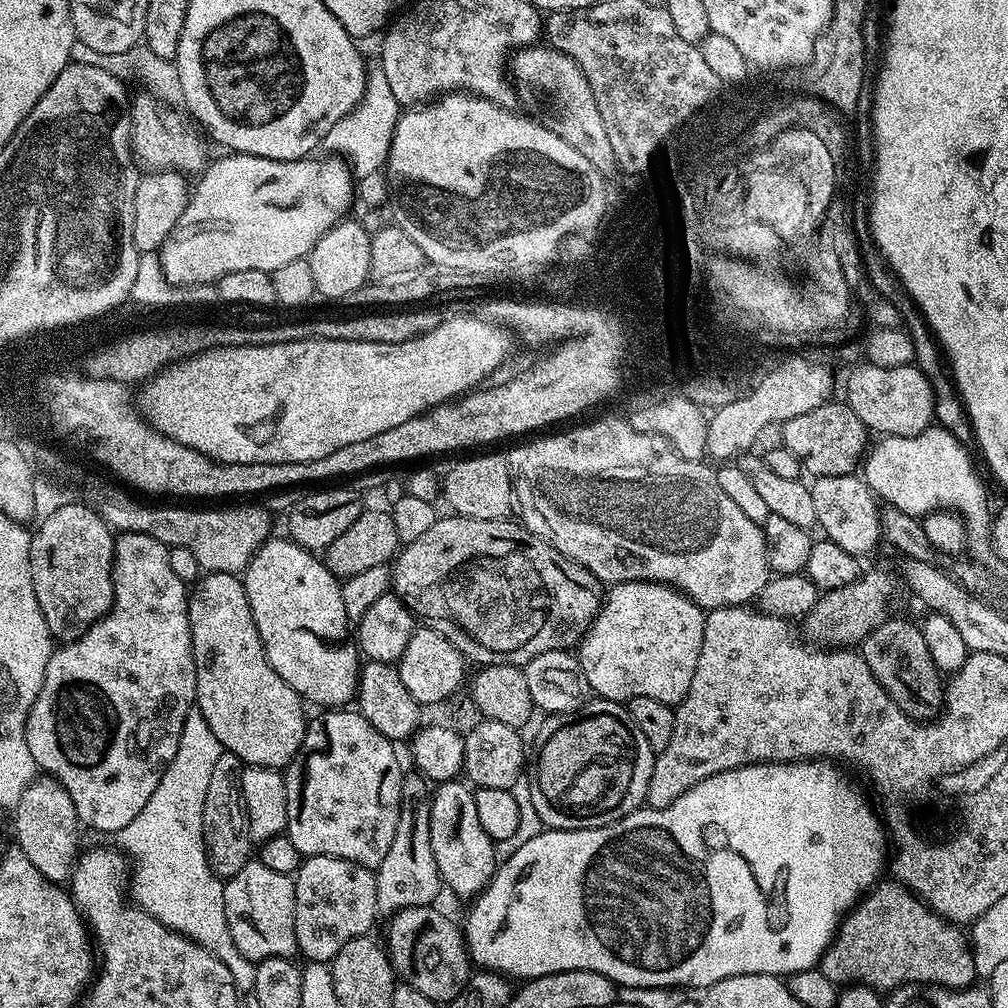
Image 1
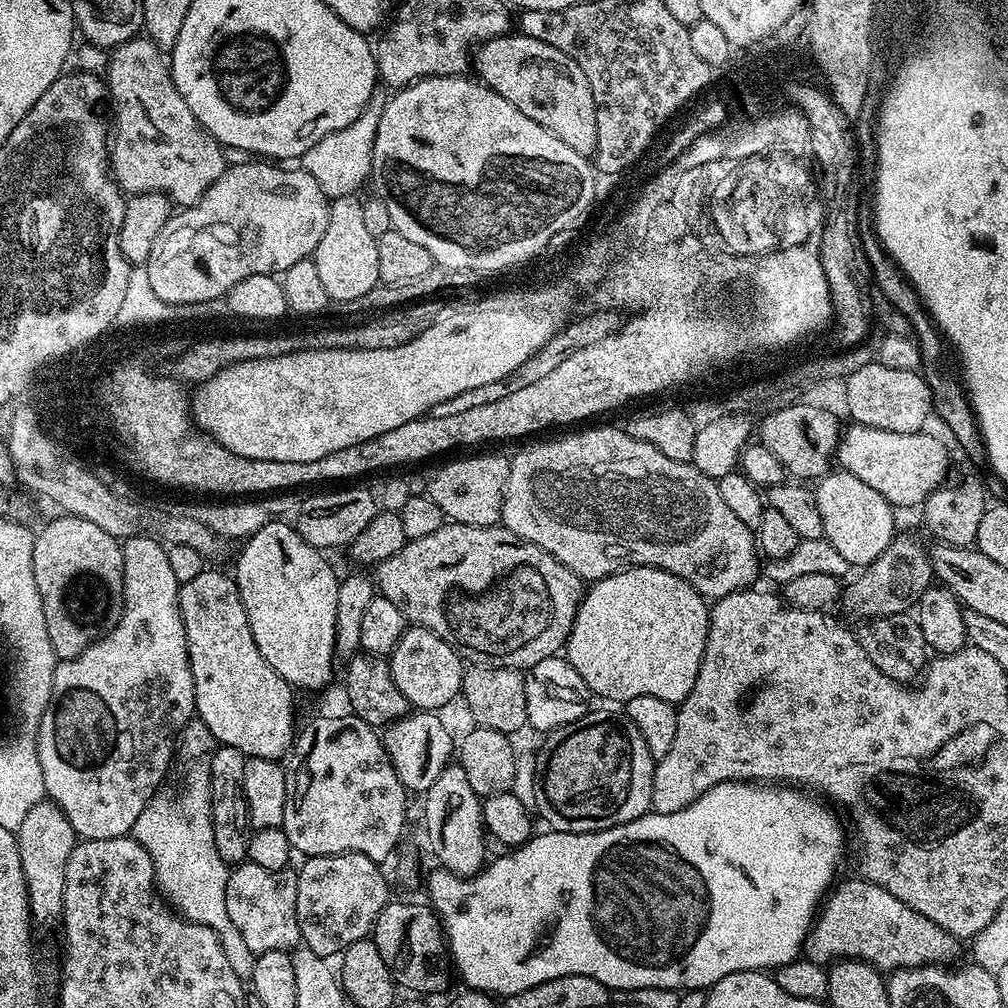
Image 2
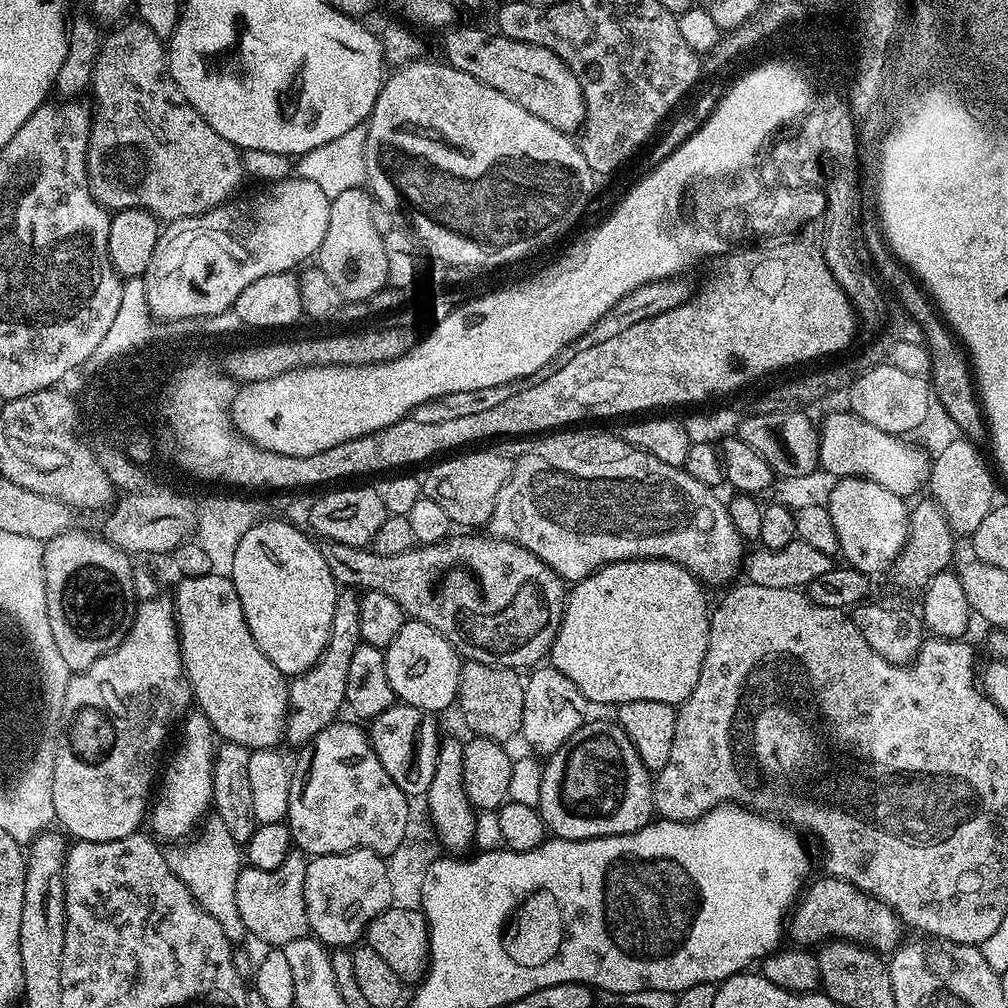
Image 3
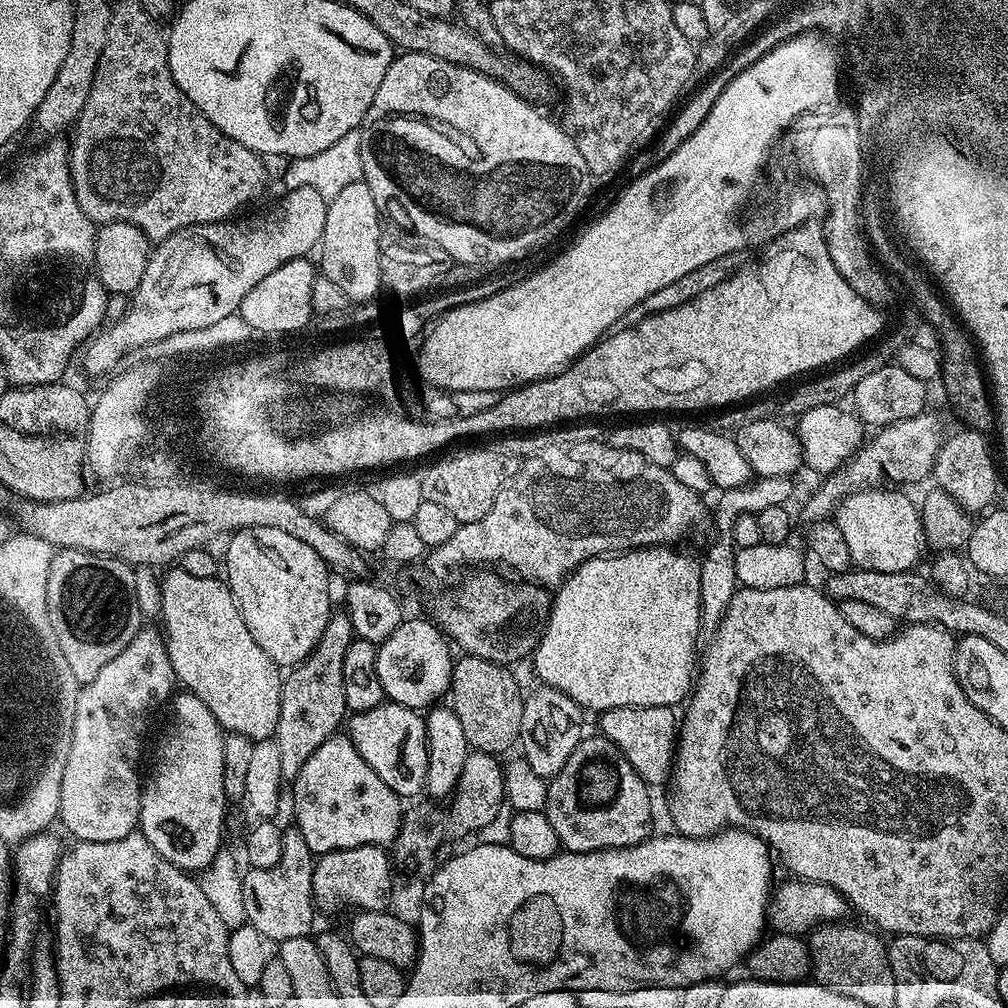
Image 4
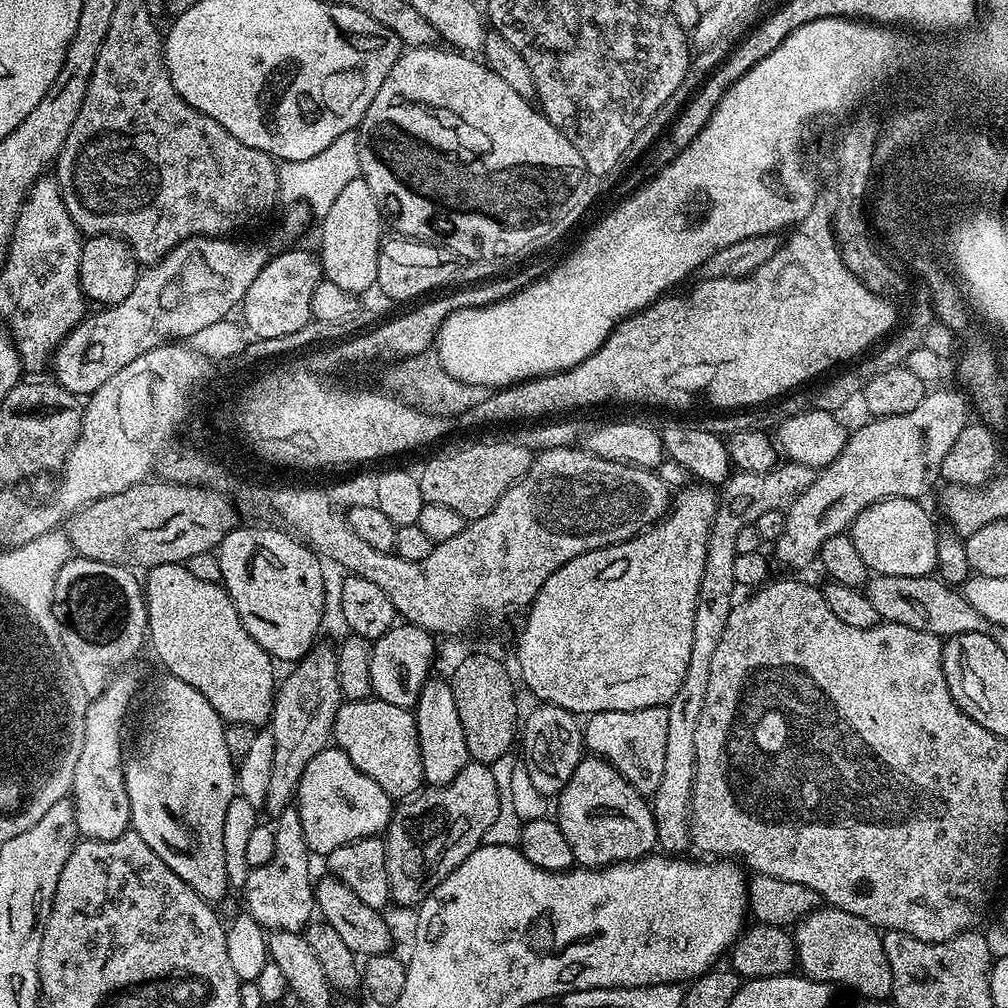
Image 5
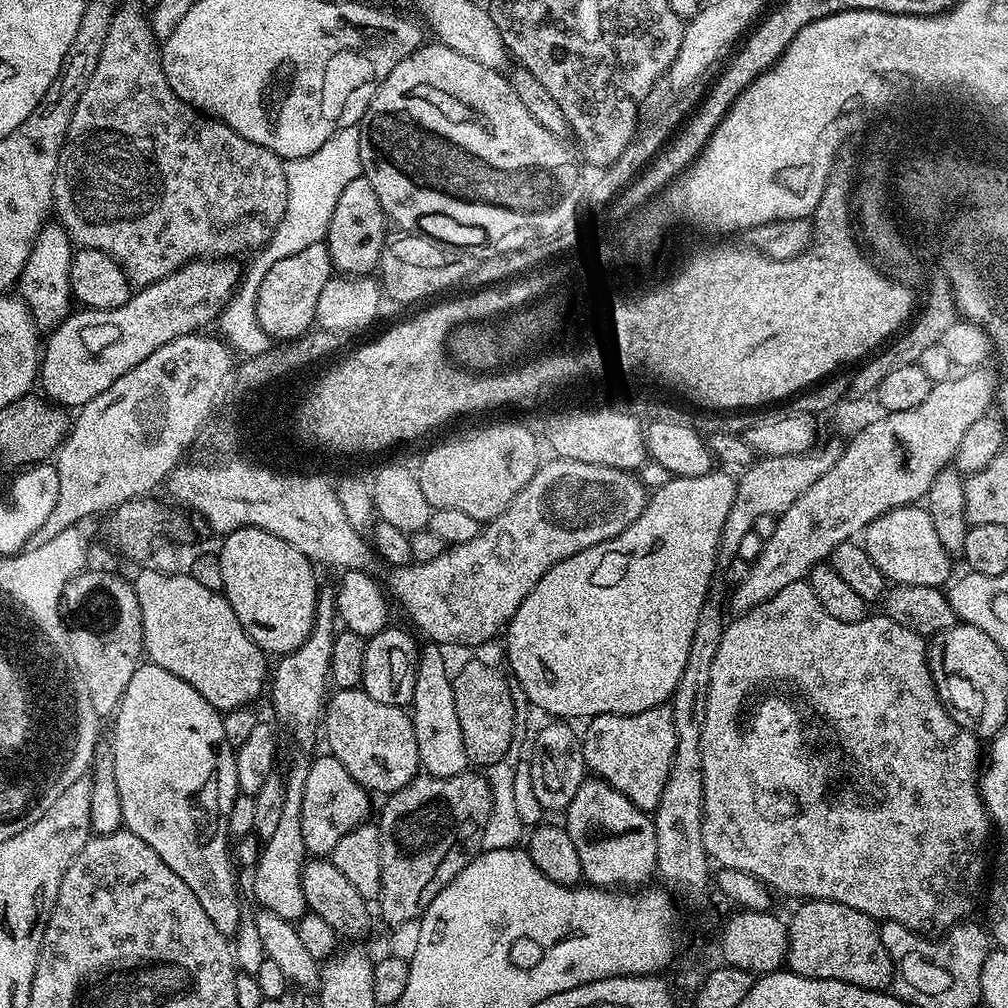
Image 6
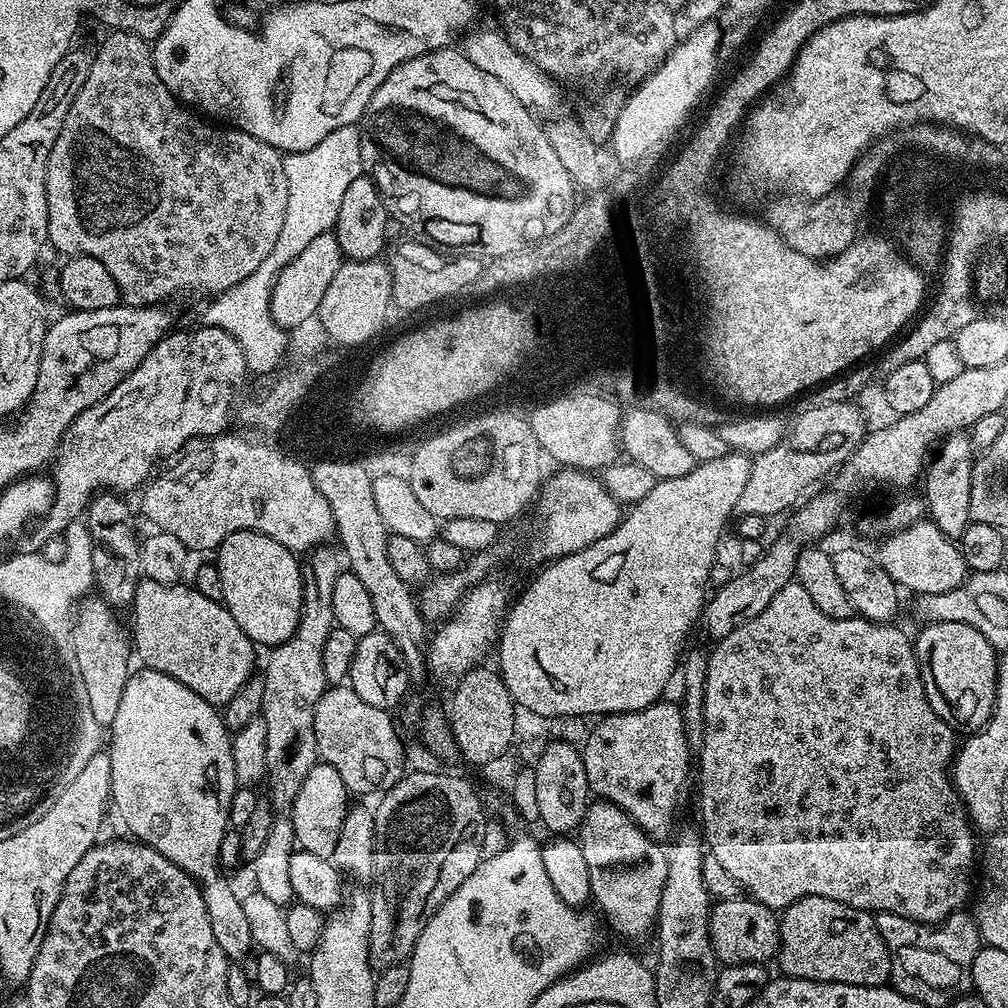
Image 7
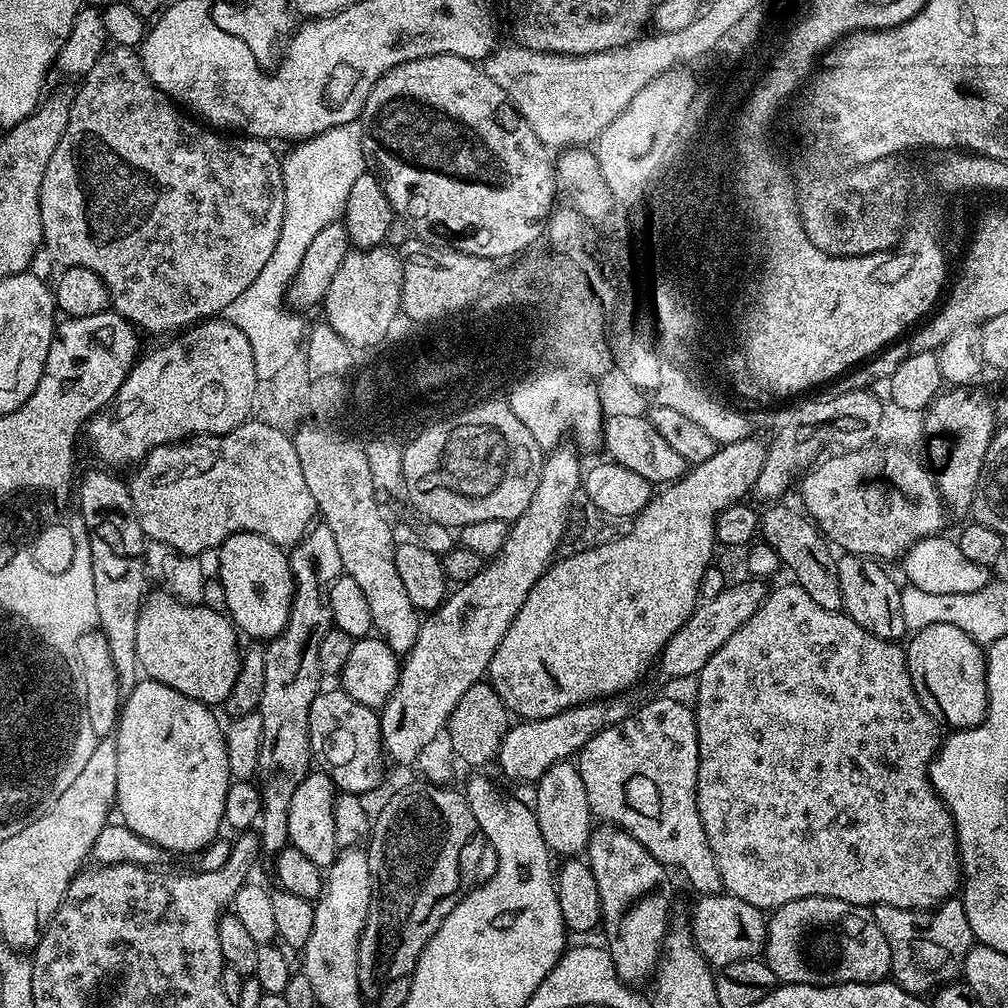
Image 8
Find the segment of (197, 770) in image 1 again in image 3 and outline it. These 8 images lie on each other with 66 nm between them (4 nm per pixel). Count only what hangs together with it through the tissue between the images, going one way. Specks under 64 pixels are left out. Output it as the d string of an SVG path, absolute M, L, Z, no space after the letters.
M218 815L207 817L203 832L205 836L200 840L173 847L176 849L172 851L169 849L166 854L167 862L192 896L219 922L228 940L238 944L248 934L237 906L237 880L242 867L242 850Z

